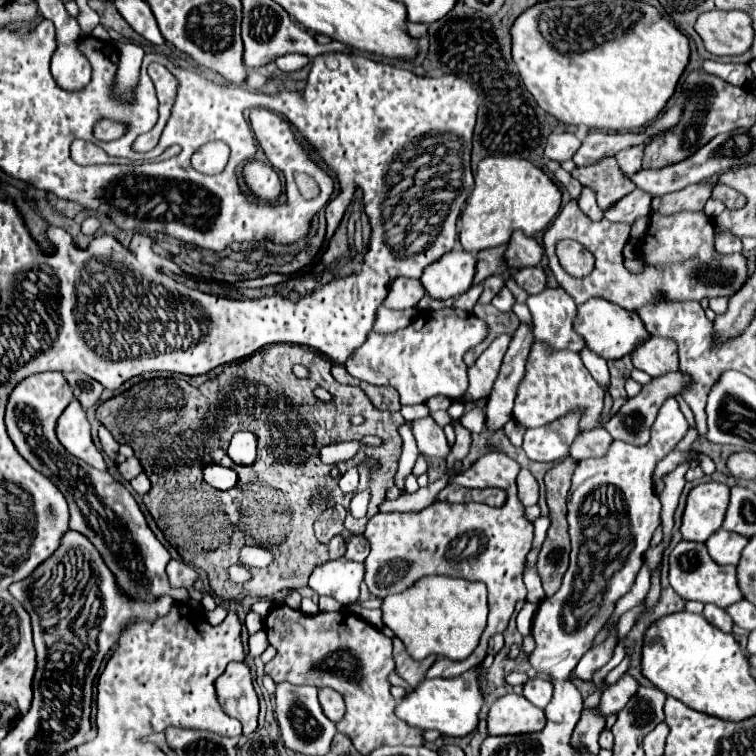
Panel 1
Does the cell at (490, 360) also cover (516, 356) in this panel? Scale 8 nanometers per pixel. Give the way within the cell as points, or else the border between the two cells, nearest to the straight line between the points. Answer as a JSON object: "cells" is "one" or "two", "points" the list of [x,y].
{"cells":"two","points":[[487,399],[498,377],[502,360],[511,342],[511,337]]}

